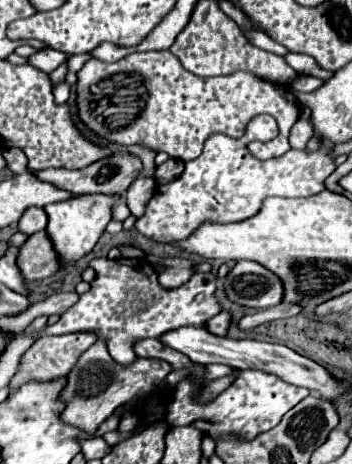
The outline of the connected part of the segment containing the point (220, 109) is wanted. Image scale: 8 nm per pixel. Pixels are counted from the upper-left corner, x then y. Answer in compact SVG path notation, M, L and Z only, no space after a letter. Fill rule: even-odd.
M147 51L131 53L117 63L89 59L77 73L77 113L81 123L101 139L121 147L143 145L181 161L197 159L213 133L241 139L255 115L269 113L279 121L279 135L269 143L249 143L249 153L257 159L273 159L291 149L287 137L299 119L299 105L285 101L281 87L253 73L197 77L183 69L171 51Z

